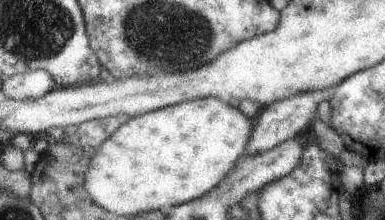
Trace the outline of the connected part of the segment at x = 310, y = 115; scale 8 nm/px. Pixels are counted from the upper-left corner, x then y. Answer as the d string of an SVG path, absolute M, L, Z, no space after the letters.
M299 92L275 101L263 107L259 115L254 119L253 129L247 141L244 154L253 154L266 151L281 144L283 141L303 136L308 132L315 115L318 104L315 103L311 92Z

